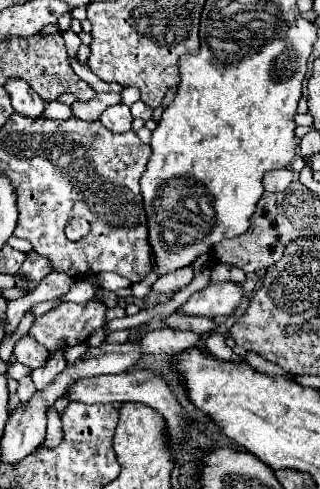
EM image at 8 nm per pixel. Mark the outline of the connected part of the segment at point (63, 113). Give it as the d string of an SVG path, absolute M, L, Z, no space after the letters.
M50 102L44 110L44 118L50 118L50 120L66 120L66 118L72 118L72 112L70 112L70 106L66 104L60 104L60 102Z

